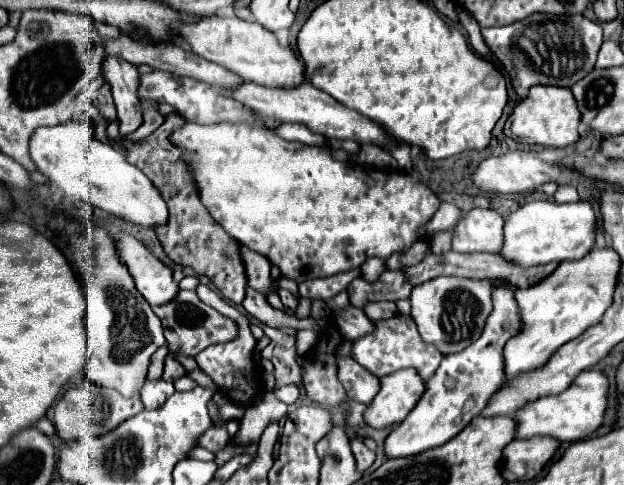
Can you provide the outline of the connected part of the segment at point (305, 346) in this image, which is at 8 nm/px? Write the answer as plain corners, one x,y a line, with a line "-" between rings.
298,330
296,334
297,353
307,354
320,340
320,334
314,330

